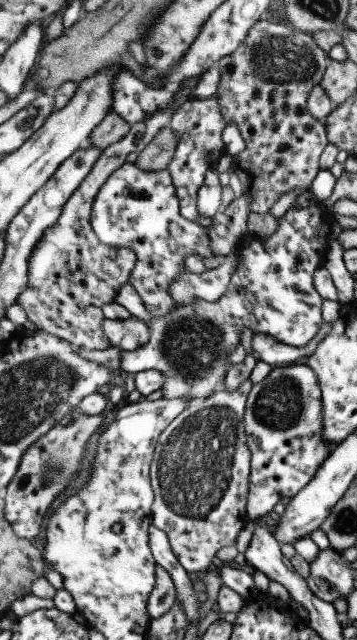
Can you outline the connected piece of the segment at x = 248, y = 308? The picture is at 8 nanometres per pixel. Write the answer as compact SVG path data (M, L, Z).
M319 201L309 204L308 207L290 207L278 219L278 229L266 238L250 238L241 245L240 256L242 263L232 273L228 289L216 302L207 302L203 298L195 298L190 304L177 304L164 315L157 314L144 305L141 297L131 284L124 284L115 298L117 304L123 305L137 321L149 329L149 340L144 347L133 351L116 348L121 354L121 374L138 373L141 371L156 370L162 374L162 399L172 400L186 398L198 400L208 398L216 386L222 382L230 371L230 355L234 348L241 344L240 336L250 329L254 335L267 335L276 342L290 346L304 346L312 341L321 328L323 298L318 294L313 283L316 269L325 262L326 246L334 238L318 235L320 228L330 228L334 220L333 212L325 207L322 211Z

